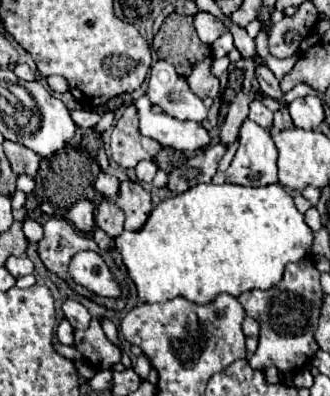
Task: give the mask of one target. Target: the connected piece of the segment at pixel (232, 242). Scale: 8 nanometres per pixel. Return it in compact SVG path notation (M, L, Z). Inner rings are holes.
M229 182L221 186L197 184L187 192L161 202L139 232L125 230L115 238L115 246L121 250L127 272L143 302L167 302L183 296L197 304L211 302L221 292L239 296L247 290L269 290L277 286L285 266L305 258L311 244L313 230L305 224L303 214L281 184L247 188Z

